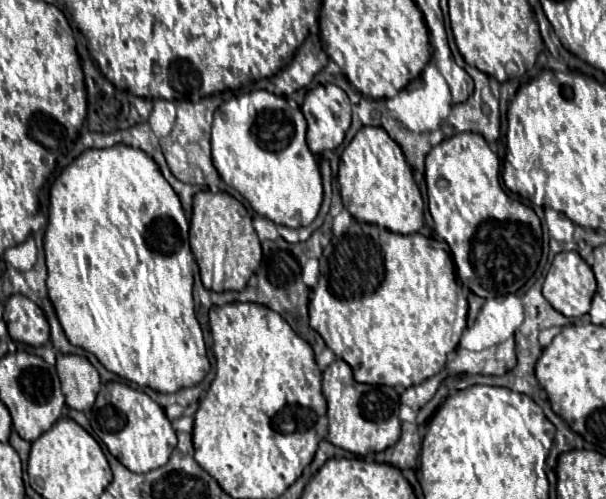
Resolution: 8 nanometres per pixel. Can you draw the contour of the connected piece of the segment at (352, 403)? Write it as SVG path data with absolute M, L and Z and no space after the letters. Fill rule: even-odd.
M337 359L323 371L323 395L327 399L327 419L329 419L329 435L327 439L351 453L367 455L371 451L379 453L387 447L395 445L401 437L401 421L399 421L399 395L393 387L381 385L363 385L353 379L351 367Z

